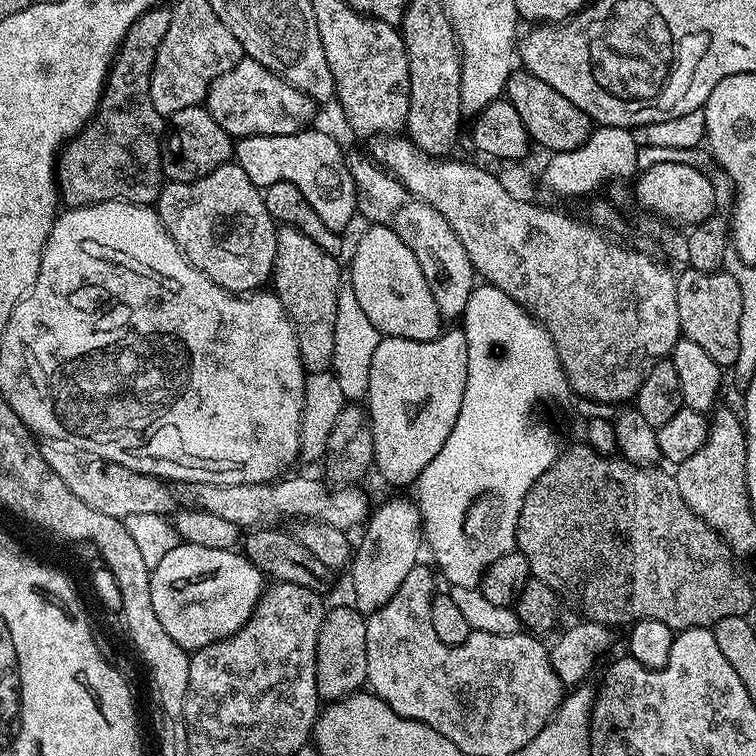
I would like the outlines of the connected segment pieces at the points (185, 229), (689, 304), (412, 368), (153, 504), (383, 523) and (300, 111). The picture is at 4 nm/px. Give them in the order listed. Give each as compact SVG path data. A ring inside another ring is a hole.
M223 164L194 182L165 183L154 207L170 238L199 275L237 294L255 292L269 283L278 225L266 210L261 189L246 178L239 164Z
M685 267L683 271L684 273L676 276L680 335L683 339L696 343L702 350L706 350L706 354L710 354L710 358L714 358L714 362L718 362L721 369L731 369L738 358L738 322L742 322L742 290L736 279L726 270L702 272Z
M452 326L445 331L437 340L432 340L428 344L419 344L406 338L397 336L386 336L378 342L378 350L374 350L374 358L370 358L370 386L366 397L366 411L369 420L372 422L372 437L374 438L374 461L375 471L380 471L380 476L384 480L389 480L392 484L411 485L434 462L434 454L446 446L446 438L450 438L450 430L454 430L454 422L458 422L458 410L462 410L462 394L466 394L466 334L463 327Z
M41 439L39 446L46 466L50 466L50 470L54 470L54 474L58 474L66 486L70 486L70 491L78 494L86 506L94 506L94 510L102 510L102 514L110 514L110 518L123 521L130 514L158 514L167 517L177 511L175 491L159 476L135 472L118 462L98 458L98 454L80 452L57 440Z
M411 499L396 500L393 504L384 504L371 513L366 528L370 531L355 545L350 565L352 572L352 592L356 595L355 607L365 614L371 614L377 608L386 606L392 593L392 552L396 552L396 572L410 574L412 567L418 563L422 548L422 521L420 509Z
M241 58L210 86L206 101L208 113L233 138L242 136L285 136L305 131L317 105L307 94L275 76L266 66Z

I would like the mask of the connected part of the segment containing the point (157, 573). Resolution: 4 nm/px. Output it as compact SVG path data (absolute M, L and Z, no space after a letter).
M180 542L177 543L174 550L170 550L170 554L166 554L166 558L162 558L162 562L158 562L156 568L151 569L150 575L148 576L148 585L150 586L150 602L158 614L158 622L162 622L162 627L165 628L166 634L170 634L170 638L174 638L174 642L178 642L178 646L195 650L210 646L215 640L225 640L226 637L228 637L228 620L242 620L244 623L248 621L244 616L244 604L258 603L260 595L256 593L256 588L264 591L266 587L266 577L263 572L258 571L239 551L210 550L210 546L194 546L193 544Z

